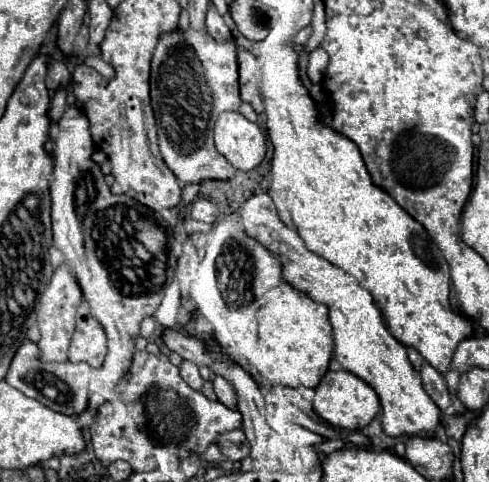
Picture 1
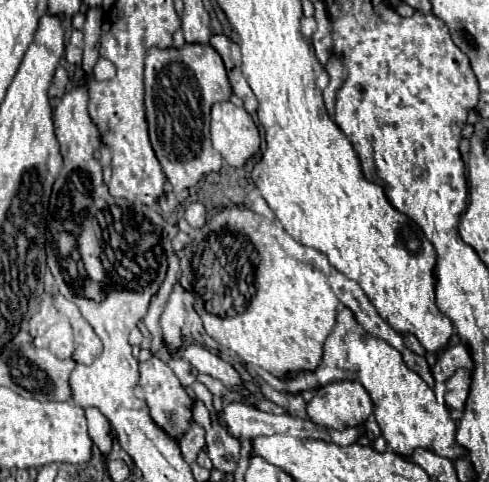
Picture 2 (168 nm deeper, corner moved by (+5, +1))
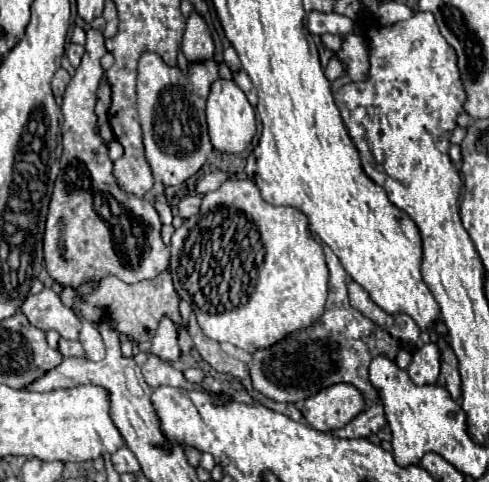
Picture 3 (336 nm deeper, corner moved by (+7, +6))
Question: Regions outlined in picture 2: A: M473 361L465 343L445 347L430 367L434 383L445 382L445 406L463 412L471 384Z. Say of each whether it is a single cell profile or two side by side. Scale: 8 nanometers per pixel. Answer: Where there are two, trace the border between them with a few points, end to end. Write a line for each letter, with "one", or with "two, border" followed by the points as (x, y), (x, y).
A: two, border (470, 371), (465, 367), (459, 367), (445, 381)

